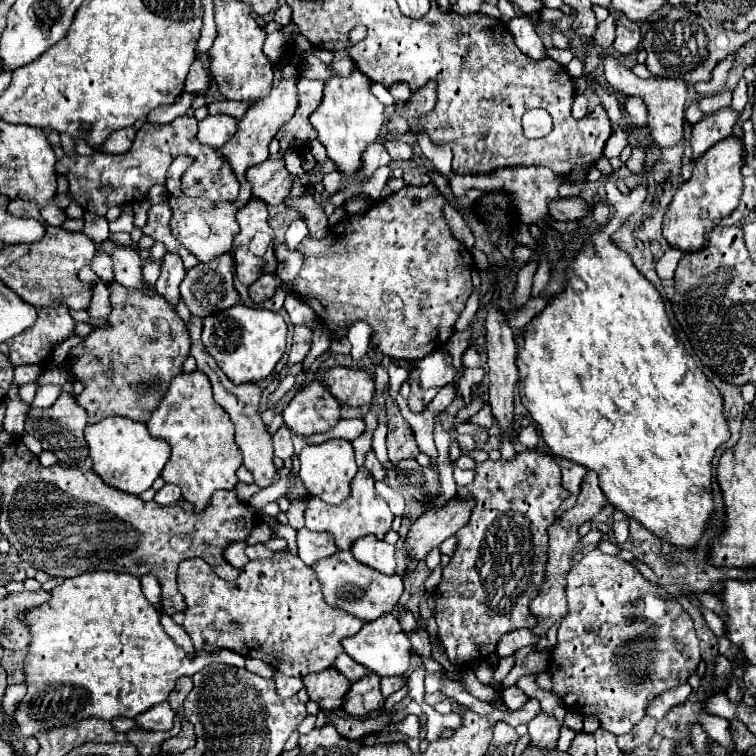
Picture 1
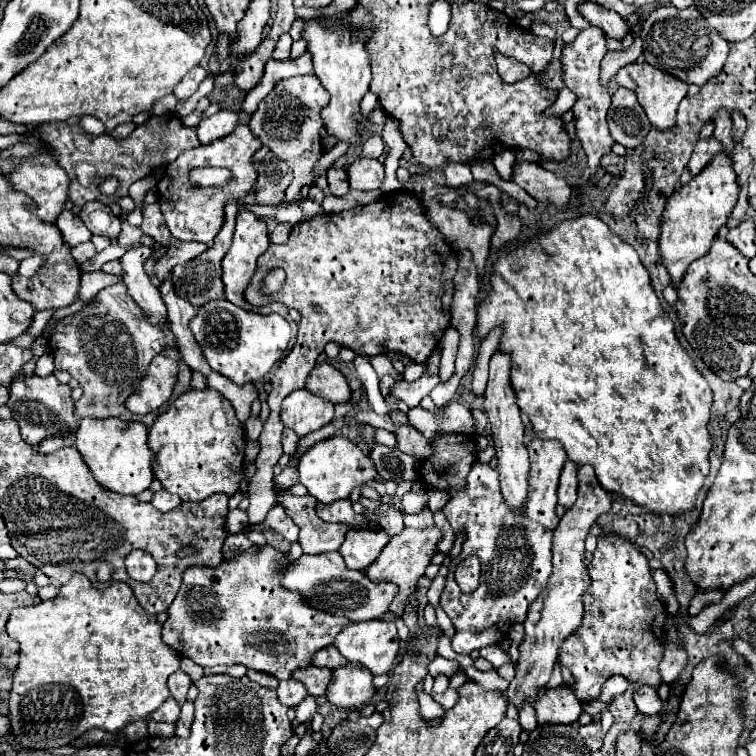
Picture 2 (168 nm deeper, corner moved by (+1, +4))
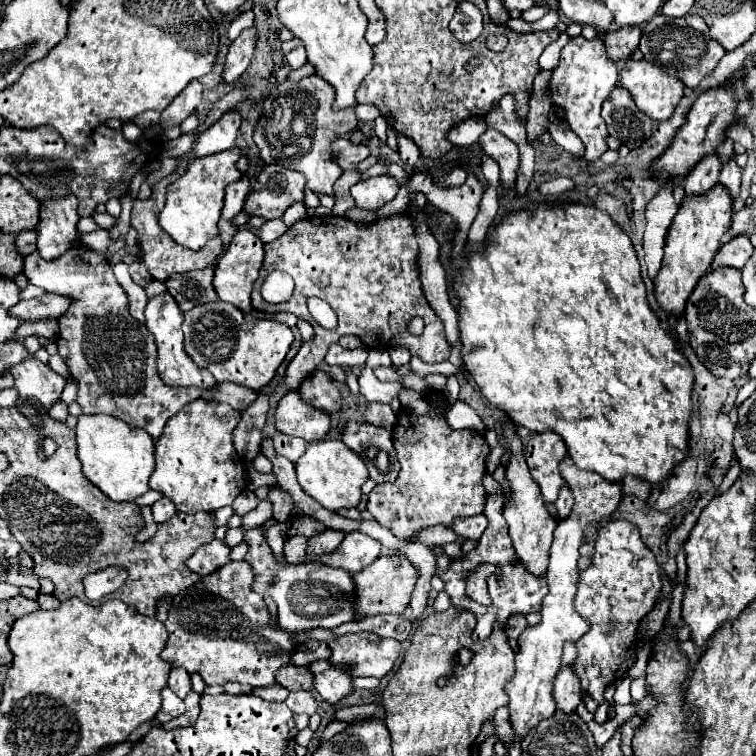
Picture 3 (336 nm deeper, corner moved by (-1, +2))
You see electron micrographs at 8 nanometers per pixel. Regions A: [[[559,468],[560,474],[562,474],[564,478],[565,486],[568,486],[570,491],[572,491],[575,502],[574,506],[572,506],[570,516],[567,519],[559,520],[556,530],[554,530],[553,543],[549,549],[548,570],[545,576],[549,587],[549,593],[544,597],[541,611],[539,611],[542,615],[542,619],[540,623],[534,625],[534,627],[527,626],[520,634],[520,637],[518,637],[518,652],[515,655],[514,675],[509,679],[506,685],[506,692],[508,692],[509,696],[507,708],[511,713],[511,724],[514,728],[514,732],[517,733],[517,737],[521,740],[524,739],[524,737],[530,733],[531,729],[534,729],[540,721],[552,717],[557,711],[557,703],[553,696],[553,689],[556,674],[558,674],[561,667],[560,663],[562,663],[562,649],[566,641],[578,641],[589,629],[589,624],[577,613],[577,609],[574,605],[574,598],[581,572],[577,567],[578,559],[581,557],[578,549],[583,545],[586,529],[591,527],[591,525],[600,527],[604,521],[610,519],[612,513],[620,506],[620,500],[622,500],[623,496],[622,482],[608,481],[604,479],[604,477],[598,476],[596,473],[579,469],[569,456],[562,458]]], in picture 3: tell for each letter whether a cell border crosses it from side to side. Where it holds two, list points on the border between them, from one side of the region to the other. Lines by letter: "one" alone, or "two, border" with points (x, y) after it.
A: one

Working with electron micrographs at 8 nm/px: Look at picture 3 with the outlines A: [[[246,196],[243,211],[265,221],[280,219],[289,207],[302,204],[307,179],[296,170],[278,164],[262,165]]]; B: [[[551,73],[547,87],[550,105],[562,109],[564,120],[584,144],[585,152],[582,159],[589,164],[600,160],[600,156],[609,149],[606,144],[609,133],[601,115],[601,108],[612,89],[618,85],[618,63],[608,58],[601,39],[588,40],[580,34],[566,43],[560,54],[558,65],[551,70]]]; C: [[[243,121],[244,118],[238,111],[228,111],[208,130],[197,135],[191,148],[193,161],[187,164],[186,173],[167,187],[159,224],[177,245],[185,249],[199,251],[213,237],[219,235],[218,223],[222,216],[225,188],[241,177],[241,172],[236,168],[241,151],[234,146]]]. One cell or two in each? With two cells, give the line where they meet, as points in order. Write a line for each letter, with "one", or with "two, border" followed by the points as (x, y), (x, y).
A: one
B: one
C: two, border (233, 148), (213, 154), (193, 158)

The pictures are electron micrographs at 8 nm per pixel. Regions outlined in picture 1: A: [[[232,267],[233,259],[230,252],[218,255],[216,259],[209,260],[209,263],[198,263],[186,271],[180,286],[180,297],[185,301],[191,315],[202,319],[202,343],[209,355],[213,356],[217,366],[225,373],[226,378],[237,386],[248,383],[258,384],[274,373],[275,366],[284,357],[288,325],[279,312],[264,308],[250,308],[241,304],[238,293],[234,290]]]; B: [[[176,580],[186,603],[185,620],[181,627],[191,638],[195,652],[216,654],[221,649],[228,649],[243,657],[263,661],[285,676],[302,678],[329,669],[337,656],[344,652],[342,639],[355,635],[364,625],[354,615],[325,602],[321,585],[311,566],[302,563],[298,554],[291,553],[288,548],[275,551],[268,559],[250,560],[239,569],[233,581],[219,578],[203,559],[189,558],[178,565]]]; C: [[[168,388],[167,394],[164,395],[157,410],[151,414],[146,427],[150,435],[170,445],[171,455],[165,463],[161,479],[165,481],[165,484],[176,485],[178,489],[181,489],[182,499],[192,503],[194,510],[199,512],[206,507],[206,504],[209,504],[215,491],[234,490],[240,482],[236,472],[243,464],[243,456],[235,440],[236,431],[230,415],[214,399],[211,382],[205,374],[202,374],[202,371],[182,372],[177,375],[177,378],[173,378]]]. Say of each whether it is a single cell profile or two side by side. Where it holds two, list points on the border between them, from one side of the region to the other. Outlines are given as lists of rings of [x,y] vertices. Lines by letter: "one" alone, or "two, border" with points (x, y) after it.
A: two, border (239, 302), (223, 310), (208, 314), (202, 319)
B: one
C: one

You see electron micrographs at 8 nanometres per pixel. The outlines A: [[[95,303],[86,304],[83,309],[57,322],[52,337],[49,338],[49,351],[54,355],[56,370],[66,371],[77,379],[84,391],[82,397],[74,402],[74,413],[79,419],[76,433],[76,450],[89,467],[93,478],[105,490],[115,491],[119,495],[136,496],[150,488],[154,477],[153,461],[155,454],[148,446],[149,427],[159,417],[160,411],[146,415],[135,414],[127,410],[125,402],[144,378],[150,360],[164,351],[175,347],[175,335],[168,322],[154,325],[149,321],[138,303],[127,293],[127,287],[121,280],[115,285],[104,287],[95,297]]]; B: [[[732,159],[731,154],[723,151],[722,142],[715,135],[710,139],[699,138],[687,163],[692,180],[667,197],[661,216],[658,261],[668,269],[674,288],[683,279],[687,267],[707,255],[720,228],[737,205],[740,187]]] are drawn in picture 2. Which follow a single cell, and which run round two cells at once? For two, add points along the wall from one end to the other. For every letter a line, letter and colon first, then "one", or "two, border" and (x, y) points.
A: two, border (79, 420), (86, 416), (92, 418), (111, 416), (123, 420), (138, 421), (148, 427)
B: two, border (722, 150), (707, 164), (693, 176)

